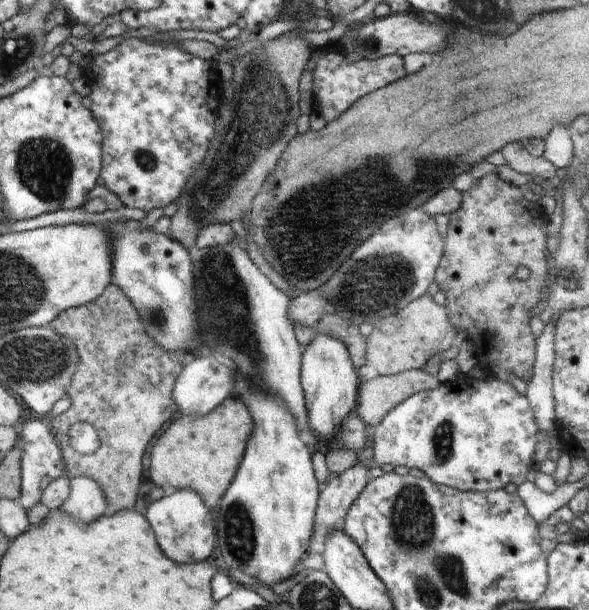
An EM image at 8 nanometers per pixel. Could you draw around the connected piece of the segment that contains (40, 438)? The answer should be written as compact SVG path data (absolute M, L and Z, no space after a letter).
M47 418L31 419L17 427L19 430L19 443L23 447L20 462L22 483L20 496L17 500L25 510L29 510L37 502L40 502L42 492L50 482L67 475L66 467L62 460L63 452L59 448L60 445L50 422L51 420Z

